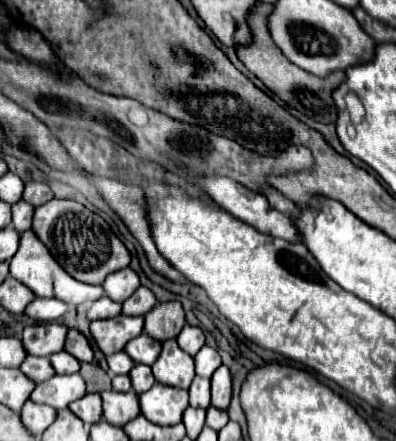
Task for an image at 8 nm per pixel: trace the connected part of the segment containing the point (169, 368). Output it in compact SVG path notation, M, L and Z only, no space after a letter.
M166 340L162 344L162 354L152 364L152 372L158 384L188 390L194 378L194 360L180 350L176 340Z

